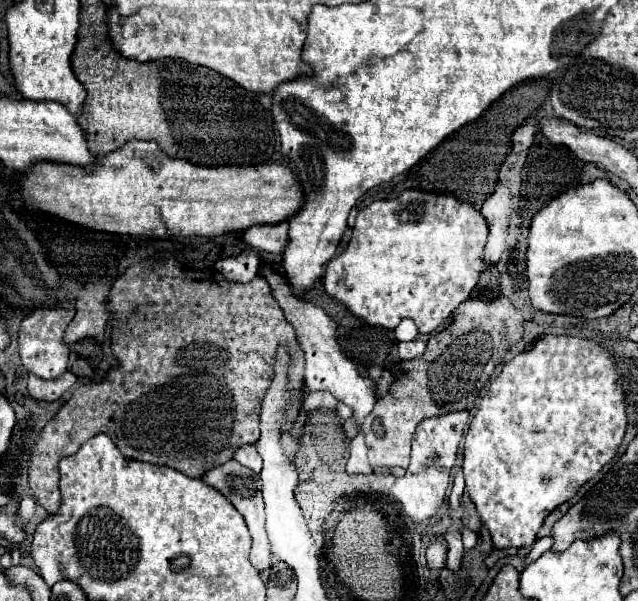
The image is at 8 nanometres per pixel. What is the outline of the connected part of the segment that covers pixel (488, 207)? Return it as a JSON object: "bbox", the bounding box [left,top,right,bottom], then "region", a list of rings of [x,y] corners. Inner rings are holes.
{"bbox":[480,185,512,267],"region":[[[498,185],[494,195],[486,199],[480,211],[488,221],[488,243],[484,247],[484,261],[486,261],[486,267],[490,267],[490,265],[496,265],[500,261],[500,255],[506,251],[508,221],[512,215],[510,189],[504,185]]]}

